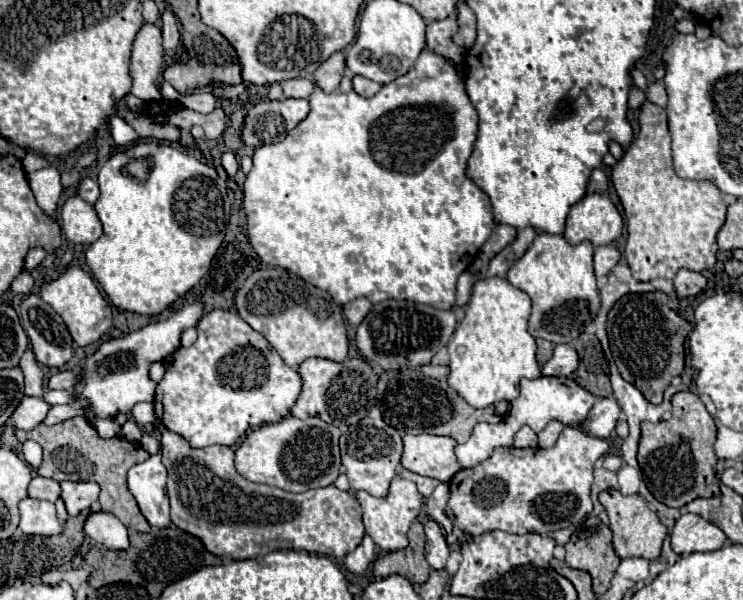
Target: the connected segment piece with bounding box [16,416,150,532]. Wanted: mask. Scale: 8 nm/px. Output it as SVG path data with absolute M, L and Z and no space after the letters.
M76 416L76 418L70 418L70 420L54 424L54 426L38 424L32 432L18 430L16 436L18 436L18 440L36 440L42 446L44 458L42 458L42 464L38 468L40 476L54 478L58 482L62 482L62 480L72 480L72 482L96 480L102 488L100 504L102 504L104 512L114 514L130 530L136 530L136 532L150 530L150 524L142 516L134 496L130 494L130 490L126 486L128 470L134 464L144 462L150 456L140 444L134 446L132 442L118 438L118 436L108 438L108 442L104 442L104 438L98 436L98 432L88 424L88 420L84 416Z

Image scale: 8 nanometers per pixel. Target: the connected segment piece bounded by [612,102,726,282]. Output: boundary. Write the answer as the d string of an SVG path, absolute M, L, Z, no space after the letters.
M646 102L640 108L640 132L624 152L622 160L612 168L612 182L620 196L626 214L626 248L624 256L632 270L632 276L640 282L648 282L654 278L674 278L680 268L688 268L694 272L702 272L716 264L714 242L716 234L724 224L726 218L726 204L722 202L720 190L712 182L698 182L698 180L684 180L676 176L672 168L672 154L670 154L670 134L668 134L668 120L666 110Z

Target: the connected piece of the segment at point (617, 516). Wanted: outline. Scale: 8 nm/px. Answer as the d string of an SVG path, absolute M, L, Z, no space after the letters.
M604 490L600 494L600 502L608 512L610 518L610 530L612 530L612 544L620 558L640 556L646 560L654 560L660 556L662 542L668 534L668 528L658 520L656 512L652 512L646 504L646 500L640 494L624 496L618 490Z

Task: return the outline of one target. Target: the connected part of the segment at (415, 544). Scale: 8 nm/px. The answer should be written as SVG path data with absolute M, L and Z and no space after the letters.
M414 522L408 532L410 544L404 550L388 552L376 558L374 562L374 578L382 580L392 574L404 576L412 584L424 584L432 572L424 558L424 530L420 522Z

